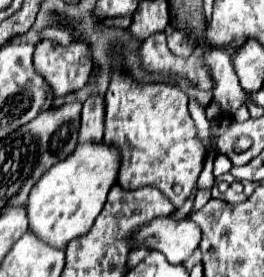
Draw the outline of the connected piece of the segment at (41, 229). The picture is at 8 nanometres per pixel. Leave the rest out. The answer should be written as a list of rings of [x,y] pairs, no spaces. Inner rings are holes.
[[[104,140],[78,144],[64,162],[52,166],[52,170],[48,170],[48,174],[44,174],[32,188],[26,204],[30,230],[54,248],[64,248],[70,240],[84,236],[100,214],[110,188],[116,184],[118,168],[120,150],[114,144],[106,144]]]

